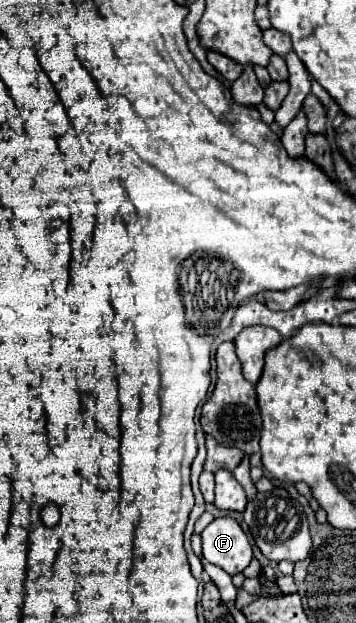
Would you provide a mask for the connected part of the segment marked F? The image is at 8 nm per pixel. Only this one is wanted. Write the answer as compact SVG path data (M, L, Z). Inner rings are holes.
M231 516L215 518L203 532L201 532L201 544L203 544L203 558L231 576L237 572L243 572L251 558L251 544Z

